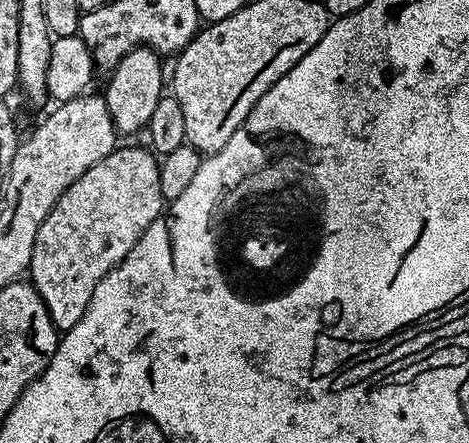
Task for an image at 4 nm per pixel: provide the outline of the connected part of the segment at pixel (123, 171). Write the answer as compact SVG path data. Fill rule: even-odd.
M117 146L110 154L106 154L106 158L102 158L102 162L90 166L90 170L86 170L86 174L82 174L82 178L74 181L64 191L62 198L58 198L58 202L50 210L46 222L42 222L42 227L38 230L38 238L34 238L34 254L30 254L30 266L28 267L30 283L38 290L42 302L46 302L46 310L50 314L54 326L61 333L69 332L74 326L74 322L78 322L78 318L82 318L82 314L86 314L86 306L90 306L94 286L98 286L98 282L102 282L102 278L106 278L106 274L110 270L114 270L120 265L122 258L126 258L126 254L130 254L130 250L140 241L146 229L165 211L166 201L160 189L160 160L147 147L144 148Z

